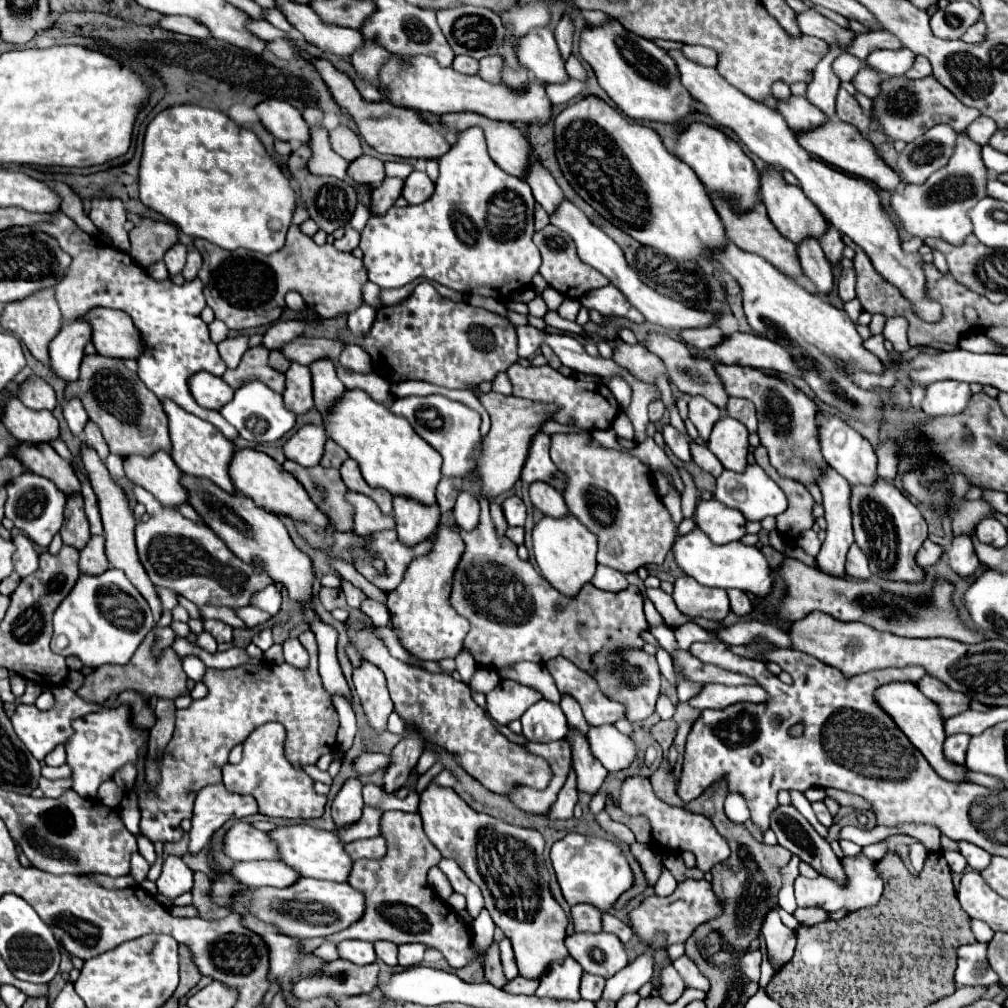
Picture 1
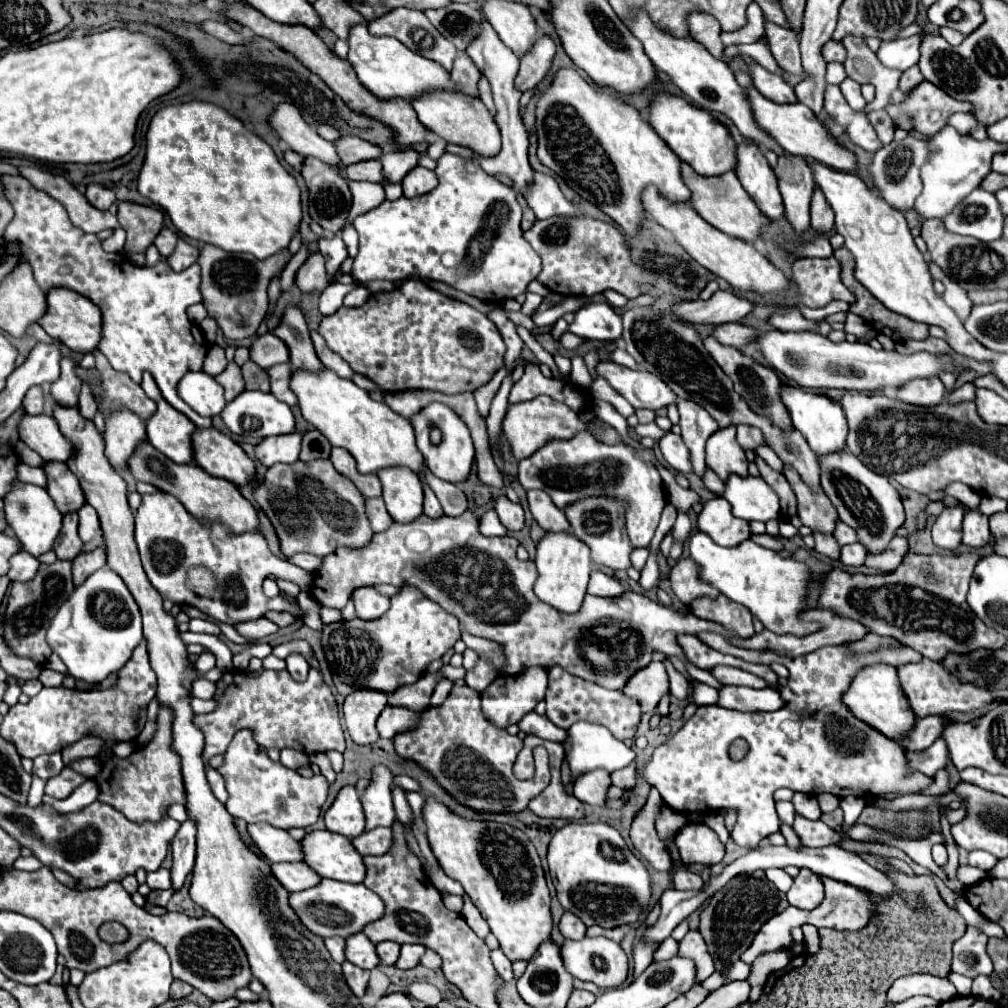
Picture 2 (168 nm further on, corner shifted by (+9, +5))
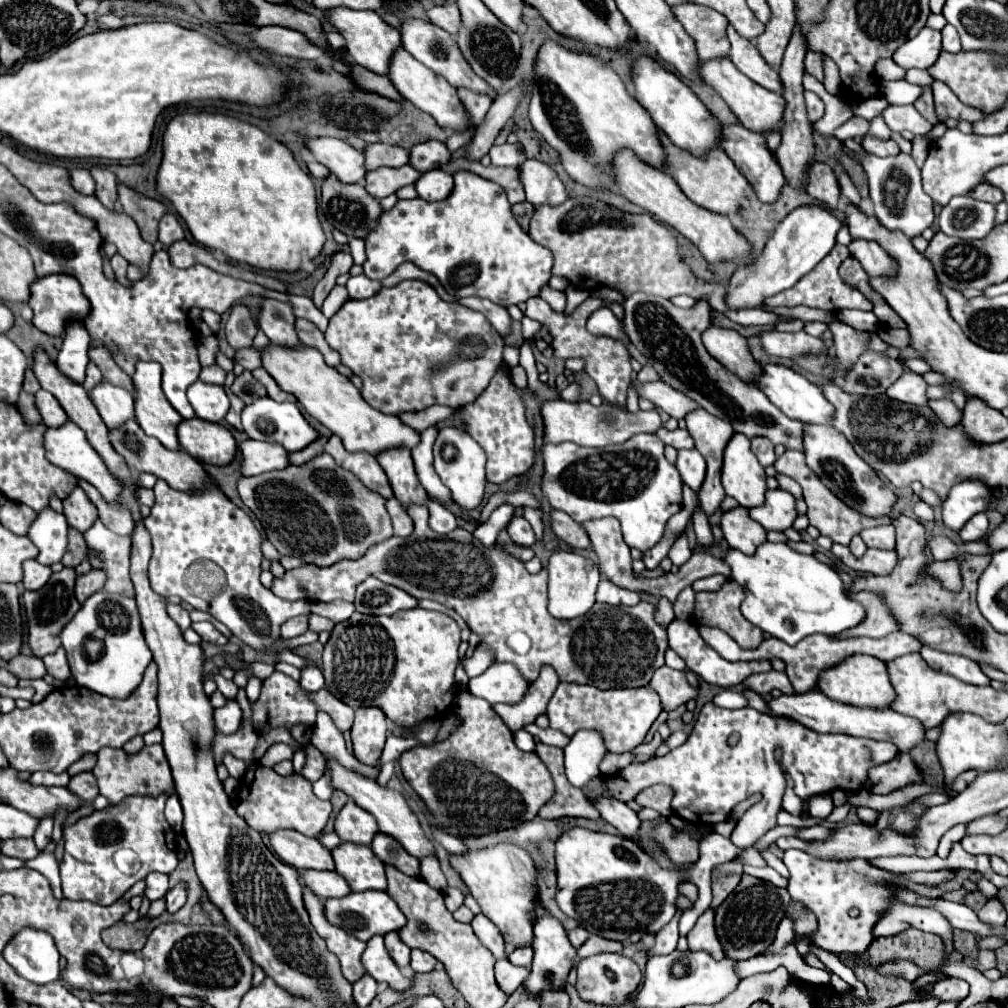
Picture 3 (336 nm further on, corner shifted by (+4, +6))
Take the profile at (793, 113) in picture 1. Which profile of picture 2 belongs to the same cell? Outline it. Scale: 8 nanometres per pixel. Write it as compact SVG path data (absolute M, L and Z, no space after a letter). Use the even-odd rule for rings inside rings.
M743 56L743 58L749 64L749 70L751 70L751 78L753 78L755 88L765 98L769 98L775 104L795 104L795 102L799 102L797 96L795 96L795 92L793 92L793 86L787 84L781 74L769 74L765 68L761 68L751 58L747 58L747 56Z

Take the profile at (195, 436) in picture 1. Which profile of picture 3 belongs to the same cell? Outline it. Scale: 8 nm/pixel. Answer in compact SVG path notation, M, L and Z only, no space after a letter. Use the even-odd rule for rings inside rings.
M138 361L130 377L134 383L134 415L136 423L150 437L156 437L166 449L178 449L176 427L182 417L170 409L160 389L160 365Z

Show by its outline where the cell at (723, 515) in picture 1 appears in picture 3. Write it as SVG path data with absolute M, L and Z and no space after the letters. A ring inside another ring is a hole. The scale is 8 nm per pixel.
M744 507L722 513L722 533L732 549L738 549L746 555L754 555L758 545L766 541L766 529L762 529Z

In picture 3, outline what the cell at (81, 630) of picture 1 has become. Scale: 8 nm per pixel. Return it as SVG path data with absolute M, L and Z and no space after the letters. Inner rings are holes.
M106 591L94 593L80 607L74 619L62 629L60 639L68 653L76 685L112 699L128 699L140 685L142 675L152 661L152 653L142 635L136 601Z

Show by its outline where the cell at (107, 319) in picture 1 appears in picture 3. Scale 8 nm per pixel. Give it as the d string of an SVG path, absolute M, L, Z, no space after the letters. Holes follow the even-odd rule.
M46 275L46 277L36 277L30 285L30 299L28 305L34 311L32 317L32 325L38 327L40 331L48 333L48 335L62 335L64 333L64 325L72 319L80 319L86 317L86 313L90 311L90 303L86 301L86 297L82 295L80 283L74 277L68 275Z

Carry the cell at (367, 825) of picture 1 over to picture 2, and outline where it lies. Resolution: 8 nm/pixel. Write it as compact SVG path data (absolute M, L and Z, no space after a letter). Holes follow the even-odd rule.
M385 764L373 766L371 784L363 792L363 810L365 810L365 830L377 826L391 826L395 822L395 810L391 800L393 772Z

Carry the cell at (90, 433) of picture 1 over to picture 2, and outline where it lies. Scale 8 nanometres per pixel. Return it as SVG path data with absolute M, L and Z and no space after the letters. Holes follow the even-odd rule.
M83 384L81 388L81 394L79 394L79 412L83 418L87 420L93 420L95 414L97 414L97 406L95 406L95 400L91 396L91 390L87 384Z

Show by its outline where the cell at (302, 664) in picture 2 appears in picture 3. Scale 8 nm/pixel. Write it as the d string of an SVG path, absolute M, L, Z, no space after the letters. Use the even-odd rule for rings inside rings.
M314 665L302 669L302 681L300 681L302 689L306 691L320 691L324 689L324 677L322 677L322 671Z

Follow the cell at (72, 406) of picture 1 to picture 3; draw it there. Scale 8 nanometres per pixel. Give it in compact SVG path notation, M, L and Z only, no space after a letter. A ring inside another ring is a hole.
M70 321L64 327L64 343L58 353L56 365L66 377L70 377L76 383L84 381L90 343L92 343L92 337L82 325L82 321Z

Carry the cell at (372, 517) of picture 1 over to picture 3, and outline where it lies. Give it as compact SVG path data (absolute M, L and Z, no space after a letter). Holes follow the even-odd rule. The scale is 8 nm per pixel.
M396 497L386 501L386 509L388 509L390 517L392 517L394 535L402 535L402 537L406 537L406 535L410 535L410 533L414 531L414 523L410 521L410 517L408 517L406 509L396 501Z

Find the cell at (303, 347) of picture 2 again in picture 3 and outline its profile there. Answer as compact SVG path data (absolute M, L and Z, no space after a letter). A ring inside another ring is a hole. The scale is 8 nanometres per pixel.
M262 299L260 301L260 313L258 313L258 327L266 333L266 337L272 343L278 345L300 345L296 333L294 333L294 313L288 303L280 303L274 299Z

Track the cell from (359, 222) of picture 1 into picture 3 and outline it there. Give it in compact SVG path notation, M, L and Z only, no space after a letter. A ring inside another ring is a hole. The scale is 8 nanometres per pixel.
M350 239L350 255L356 265L362 265L366 261L366 251L364 251L362 239Z

